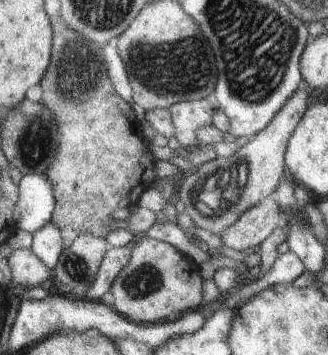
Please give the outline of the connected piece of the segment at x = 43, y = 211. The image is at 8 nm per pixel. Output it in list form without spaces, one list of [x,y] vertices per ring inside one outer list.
[[[45,174],[24,175],[19,183],[19,187],[22,193],[18,201],[17,224],[20,230],[32,234],[51,221],[52,213],[56,206],[54,191],[49,178]]]

